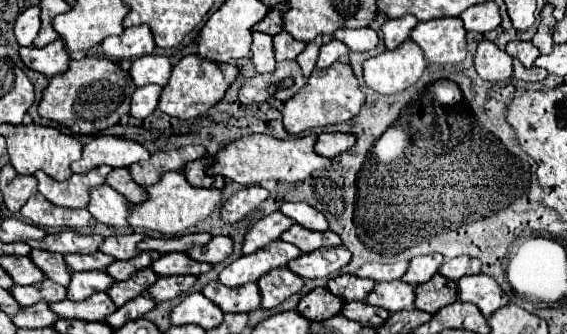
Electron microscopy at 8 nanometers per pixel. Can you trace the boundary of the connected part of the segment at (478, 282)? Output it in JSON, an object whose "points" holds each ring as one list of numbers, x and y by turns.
{"points":[[487,274,465,276,457,282,457,288,459,288,459,300,475,304,485,318,489,318,493,312,509,304,509,296]]}

